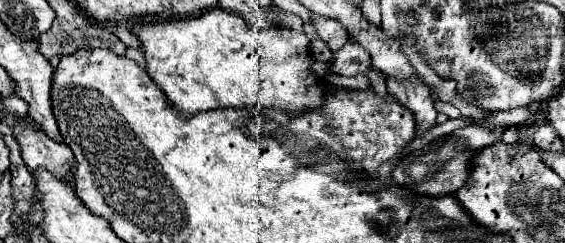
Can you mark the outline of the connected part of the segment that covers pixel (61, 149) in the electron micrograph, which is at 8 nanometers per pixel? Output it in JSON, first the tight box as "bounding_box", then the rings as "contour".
{"bounding_box":[19,133,77,187],"contour":[[[29,133],[29,135],[21,135],[19,145],[21,145],[23,161],[31,171],[31,175],[35,173],[35,169],[47,169],[55,177],[63,179],[63,183],[67,183],[69,187],[75,187],[73,183],[75,183],[77,161],[73,151],[69,151],[65,143],[55,143],[47,135]]]}

